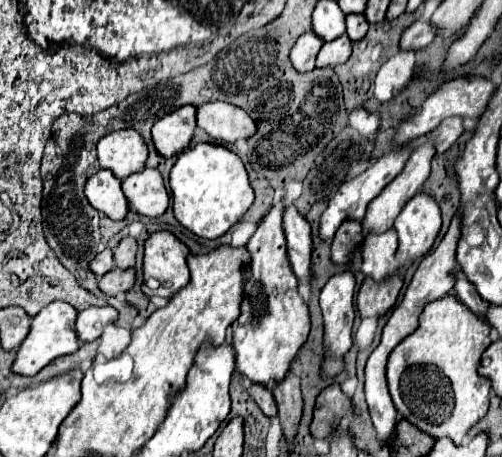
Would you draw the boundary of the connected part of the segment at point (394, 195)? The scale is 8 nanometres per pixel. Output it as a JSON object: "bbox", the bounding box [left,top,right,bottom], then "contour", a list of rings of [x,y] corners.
{"bbox":[361,143,435,237],"contour":[[[425,143],[421,145],[421,149],[413,151],[413,155],[409,157],[407,165],[403,167],[403,171],[397,175],[397,179],[393,179],[375,199],[373,203],[369,203],[367,207],[367,213],[361,221],[361,227],[363,227],[363,237],[369,235],[369,233],[383,233],[385,229],[391,229],[397,215],[401,213],[401,207],[405,207],[405,203],[421,189],[421,185],[425,183],[425,179],[429,177],[429,171],[431,171],[431,157],[435,155],[435,149],[431,143]]]}

